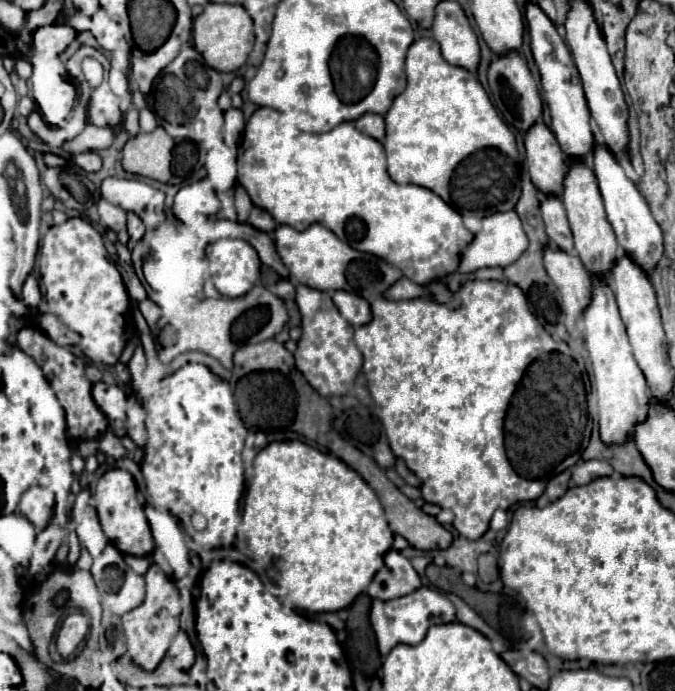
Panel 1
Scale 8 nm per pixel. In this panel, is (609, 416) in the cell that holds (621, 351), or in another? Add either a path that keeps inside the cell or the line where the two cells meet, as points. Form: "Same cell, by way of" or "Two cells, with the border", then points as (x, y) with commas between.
Same cell, by way of (617, 384)

